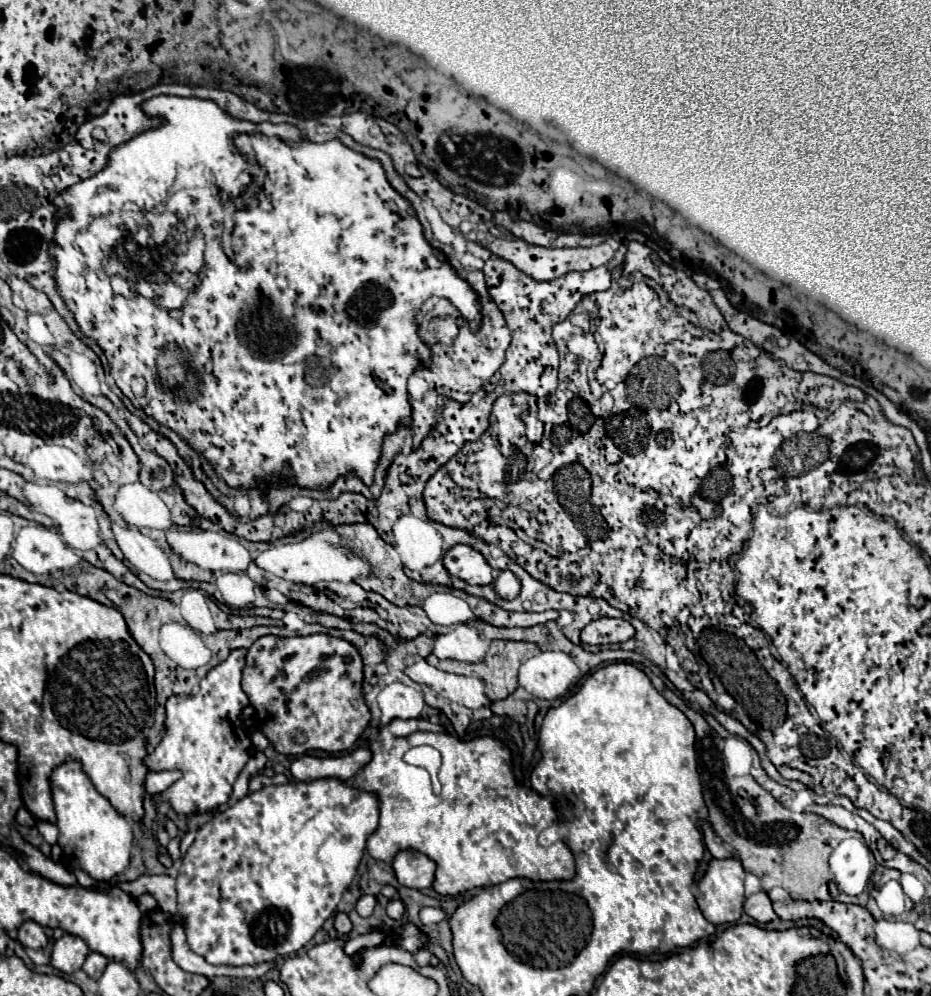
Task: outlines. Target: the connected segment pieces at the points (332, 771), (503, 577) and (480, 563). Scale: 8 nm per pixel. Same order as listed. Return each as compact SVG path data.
M357 748L345 756L329 756L329 758L315 758L315 756L301 756L293 760L291 774L295 780L317 780L317 778L339 778L351 780L363 766L371 760L369 748Z
M505 570L505 572L499 574L499 578L497 578L497 582L495 582L495 590L497 590L497 594L499 594L503 600L513 600L513 598L517 598L519 592L521 592L521 582L519 582L519 578L517 578L513 572Z
M467 544L453 546L445 554L443 564L447 572L465 580L467 584L491 584L493 582L491 566L487 564L485 556Z

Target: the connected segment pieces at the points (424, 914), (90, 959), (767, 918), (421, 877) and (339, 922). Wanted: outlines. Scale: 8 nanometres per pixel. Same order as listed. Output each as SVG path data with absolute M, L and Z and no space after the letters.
M423 908L423 910L419 912L419 918L421 918L421 922L437 924L437 922L445 920L445 912L439 910L439 908Z
M91 952L91 954L87 956L85 964L83 964L83 972L85 972L87 976L99 980L99 976L103 974L107 962L109 962L109 960L107 960L103 954L95 954L95 952Z
M759 890L751 896L745 898L745 904L743 904L743 910L747 916L751 916L753 920L761 922L761 924L767 924L775 918L775 912L773 912L773 906L771 906L771 900L767 896L765 890Z
M401 850L393 858L393 870L401 886L423 890L429 888L435 878L435 864L417 850Z
M339 912L339 914L335 916L335 930L337 930L339 934L349 934L349 932L353 930L353 924L351 924L351 920L349 920L347 914Z

